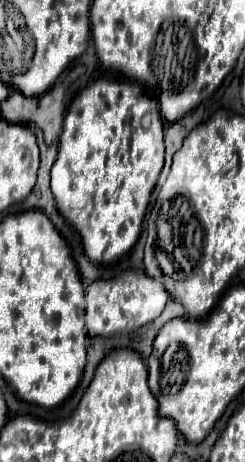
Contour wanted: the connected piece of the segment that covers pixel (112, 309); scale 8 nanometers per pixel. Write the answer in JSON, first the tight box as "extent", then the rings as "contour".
{"extent":[86,270,168,338],"contour":[[[126,270],[110,280],[96,280],[86,288],[86,330],[90,336],[110,338],[114,334],[130,334],[158,318],[168,302],[164,286],[142,270]]]}

